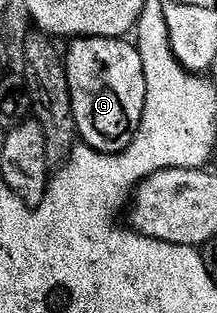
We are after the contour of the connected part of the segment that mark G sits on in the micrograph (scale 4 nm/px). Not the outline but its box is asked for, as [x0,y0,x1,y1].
[66,38,148,154]

